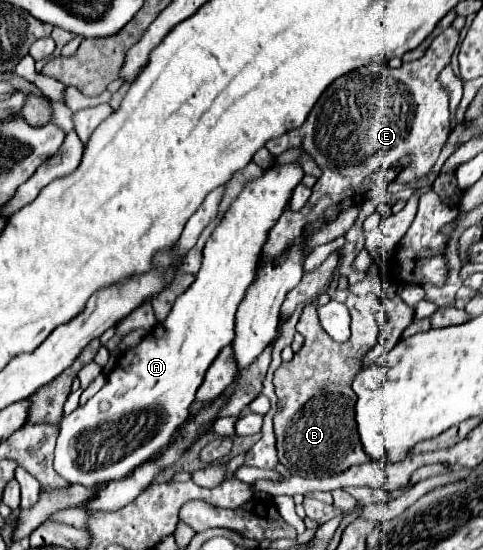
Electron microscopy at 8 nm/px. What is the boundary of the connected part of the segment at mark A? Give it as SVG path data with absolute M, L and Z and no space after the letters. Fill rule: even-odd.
M285 164L279 168L269 168L261 178L243 188L243 192L225 212L225 220L213 230L211 238L207 240L195 282L175 300L169 316L155 326L153 332L157 332L157 338L153 334L147 334L139 342L139 346L133 346L133 350L121 354L117 366L107 376L105 386L95 396L91 396L85 406L79 406L63 418L55 446L55 472L61 478L65 478L69 484L83 484L89 488L109 484L127 478L139 464L147 462L169 444L177 426L183 424L189 416L189 406L195 400L195 392L201 386L207 368L213 364L217 354L233 342L233 318L241 298L245 296L245 290L257 276L261 246L267 238L269 228L285 210L289 196L301 182L301 178L301 166Z

